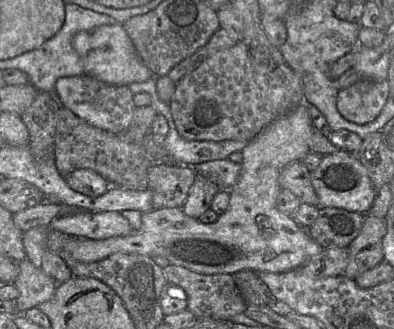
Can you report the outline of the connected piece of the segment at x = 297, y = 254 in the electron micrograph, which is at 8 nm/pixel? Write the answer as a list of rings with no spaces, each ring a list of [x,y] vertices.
[[[300,104],[267,125],[242,150],[240,174],[236,183],[229,189],[229,206],[214,223],[204,224],[199,218],[187,216],[181,208],[152,209],[142,213],[142,225],[138,231],[103,240],[70,236],[65,250],[75,260],[83,263],[100,261],[115,253],[136,253],[152,258],[161,269],[171,264],[204,275],[232,275],[244,270],[256,273],[283,273],[300,268],[313,256],[319,254],[323,247],[292,216],[280,212],[276,207],[276,201],[281,190],[279,176],[282,169],[291,162],[301,161],[310,152],[311,137],[312,119],[304,104]]]

